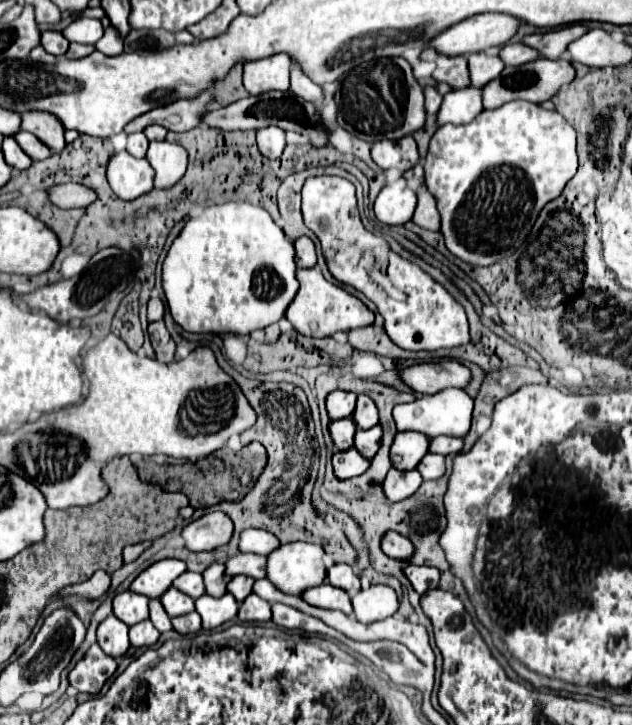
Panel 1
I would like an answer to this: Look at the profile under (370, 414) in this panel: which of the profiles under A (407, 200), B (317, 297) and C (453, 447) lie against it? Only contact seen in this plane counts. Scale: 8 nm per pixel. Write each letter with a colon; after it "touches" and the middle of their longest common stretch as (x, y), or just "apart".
A: apart
B: apart
C: apart

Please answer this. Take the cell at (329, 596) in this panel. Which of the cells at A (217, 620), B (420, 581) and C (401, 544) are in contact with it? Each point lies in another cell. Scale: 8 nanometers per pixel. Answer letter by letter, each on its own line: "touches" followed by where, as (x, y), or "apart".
A: apart
B: apart
C: apart

